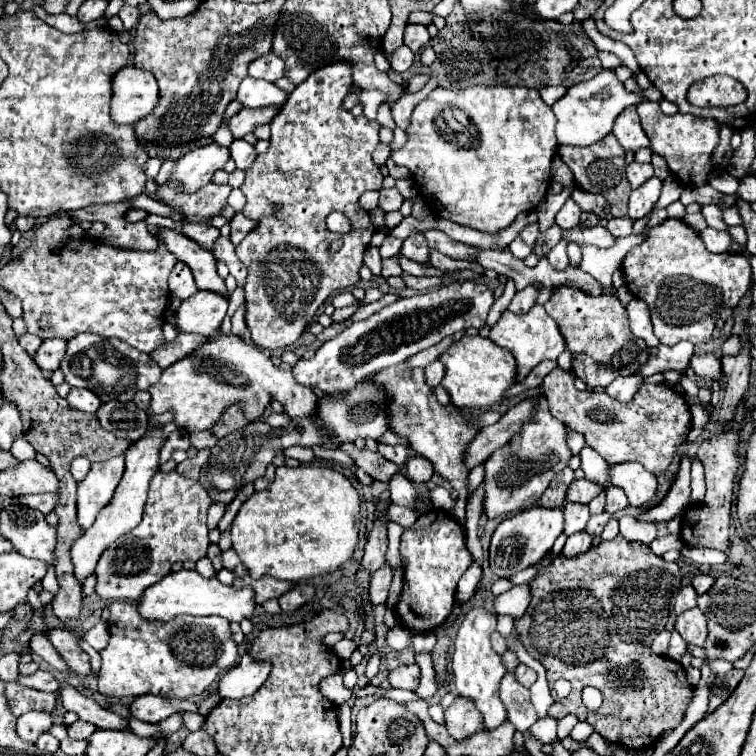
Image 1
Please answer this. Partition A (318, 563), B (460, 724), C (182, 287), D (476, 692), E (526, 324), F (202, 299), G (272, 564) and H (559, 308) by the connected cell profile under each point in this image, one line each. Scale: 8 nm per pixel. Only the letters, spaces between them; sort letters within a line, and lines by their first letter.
A G
B
C
D
E
F
H

